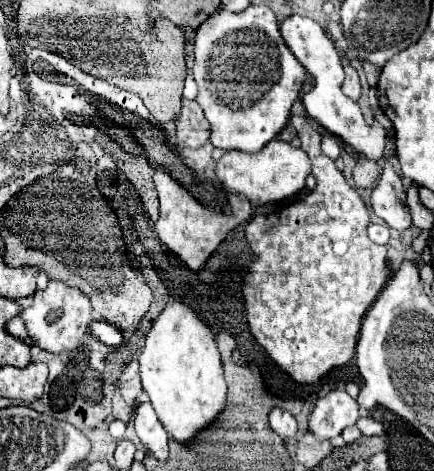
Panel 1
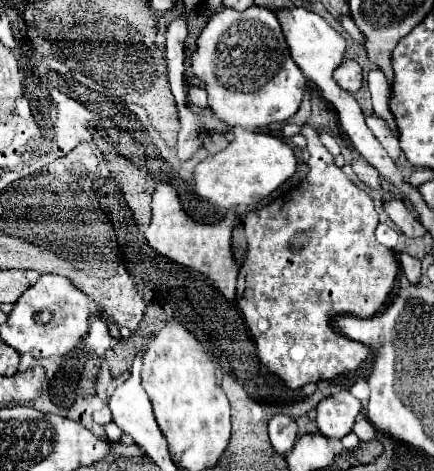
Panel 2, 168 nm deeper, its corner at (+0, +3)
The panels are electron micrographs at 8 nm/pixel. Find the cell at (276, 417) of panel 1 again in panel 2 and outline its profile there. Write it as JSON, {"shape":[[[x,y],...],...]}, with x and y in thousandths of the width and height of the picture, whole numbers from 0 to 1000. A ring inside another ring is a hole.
{"shape":[[[634,881],[620,894],[620,936],[624,936],[634,962],[643,962],[643,966],[657,966],[661,958],[671,958],[684,936],[680,894],[661,881]]]}

